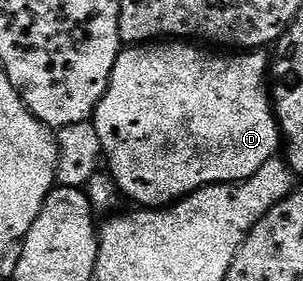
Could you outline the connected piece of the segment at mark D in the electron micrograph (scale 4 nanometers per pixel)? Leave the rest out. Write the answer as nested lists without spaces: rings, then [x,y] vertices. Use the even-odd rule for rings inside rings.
[[[151,41],[145,45],[130,45],[125,49],[119,51],[118,60],[116,65],[112,69],[112,77],[110,78],[110,84],[108,89],[104,93],[104,97],[98,103],[98,108],[94,110],[92,116],[92,122],[96,129],[96,133],[99,134],[99,139],[102,142],[102,155],[104,156],[104,163],[106,163],[110,168],[108,168],[109,174],[112,176],[119,192],[123,196],[126,195],[130,199],[135,199],[137,206],[142,209],[161,209],[167,205],[173,204],[175,201],[191,195],[194,191],[199,191],[202,187],[208,187],[212,183],[241,183],[243,179],[251,179],[257,171],[264,166],[269,159],[275,158],[280,151],[280,124],[278,121],[278,116],[276,114],[275,108],[272,106],[271,96],[268,94],[268,83],[266,87],[266,71],[268,75],[268,59],[262,56],[263,52],[258,49],[251,50],[249,53],[215,53],[210,49],[203,49],[201,46],[195,45],[190,41]]]

